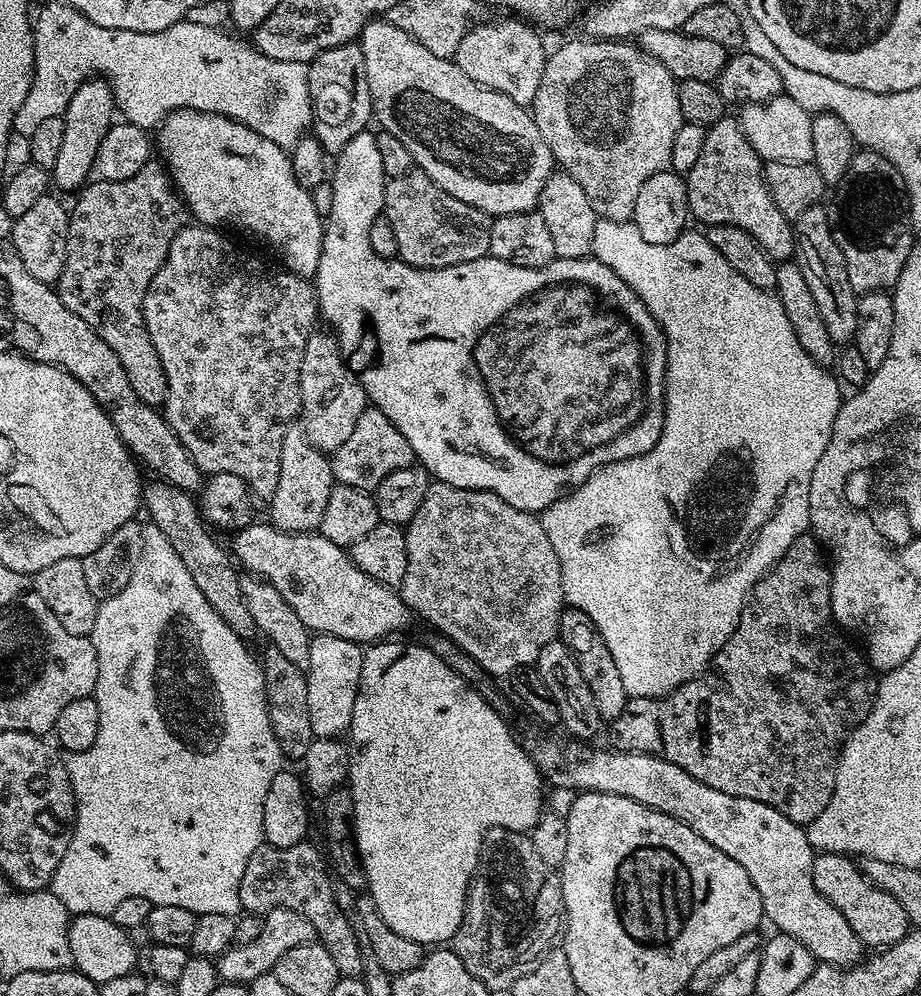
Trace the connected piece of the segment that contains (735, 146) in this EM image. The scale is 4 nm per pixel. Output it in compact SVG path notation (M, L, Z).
M721 118L707 129L701 154L692 169L686 173L688 211L693 221L701 220L704 226L729 224L738 226L754 238L773 262L788 262L796 250L797 233L792 232L793 221L787 220L774 206L774 198L766 190L764 164L760 155L750 146L735 119Z

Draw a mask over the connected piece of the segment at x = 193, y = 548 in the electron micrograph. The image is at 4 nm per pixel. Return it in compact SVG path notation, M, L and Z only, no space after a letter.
M159 478L151 482L153 484L145 483L142 488L142 508L145 513L148 511L147 519L156 524L158 530L166 534L166 538L170 538L170 546L174 546L174 554L182 558L182 566L190 570L190 578L194 578L194 586L202 590L210 606L218 610L218 614L230 626L230 630L234 630L234 634L238 634L246 642L251 641L251 636L256 636L258 631L243 600L240 589L241 577L236 576L237 565L230 559L225 545L223 548L214 537L208 536L209 529L200 515L193 493L186 492L183 488L176 488Z

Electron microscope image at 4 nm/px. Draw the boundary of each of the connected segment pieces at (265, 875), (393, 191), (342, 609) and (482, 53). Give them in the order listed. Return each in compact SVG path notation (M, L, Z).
M311 842L294 846L261 844L258 850L254 850L254 854L250 854L250 862L246 862L246 874L242 874L240 883L240 906L245 913L253 916L265 917L270 910L279 908L294 910L294 914L302 914L302 918L306 918L306 922L314 926L316 940L319 944L326 946L326 950L330 950L330 958L334 958L334 966L338 966L341 977L356 978L363 973L366 948L354 924L354 929L352 929L352 924L348 921L349 913L341 908L340 903L336 900L333 873L326 863L325 853L320 848L319 850Z
M413 170L405 176L393 176L384 185L384 211L382 213L394 229L394 238L398 238L398 256L415 268L441 268L454 266L462 262L474 262L488 255L490 246L490 226L493 217L482 210L446 194L425 172Z
M253 522L248 527L239 529L233 536L236 537L232 540L232 548L230 544L230 552L238 561L239 567L249 568L247 571L253 577L259 577L264 583L274 586L312 634L341 636L355 640L361 646L368 646L391 637L388 636L391 632L402 631L414 620L412 609L405 606L399 591L387 588L382 582L374 582L370 574L362 574L362 570L354 566L351 555L345 549L316 532L283 532L271 522Z
M518 18L508 19L512 20L496 20L493 24L469 27L454 59L466 78L478 82L483 88L506 94L506 98L522 106L528 106L534 94L538 94L538 82L542 82L546 51L540 41L541 33L535 27Z

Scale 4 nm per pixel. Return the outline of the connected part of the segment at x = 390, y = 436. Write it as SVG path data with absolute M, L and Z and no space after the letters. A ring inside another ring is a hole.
M371 406L365 408L362 418L358 418L350 438L346 438L346 442L342 442L342 446L338 446L338 450L331 453L330 459L332 461L332 478L335 483L361 488L364 492L372 492L382 482L382 478L386 478L386 474L394 474L394 470L409 468L414 462L410 442L406 442L406 438L402 438L402 433L396 429L394 422L390 422L390 418L386 418L386 414L382 414L382 410Z

